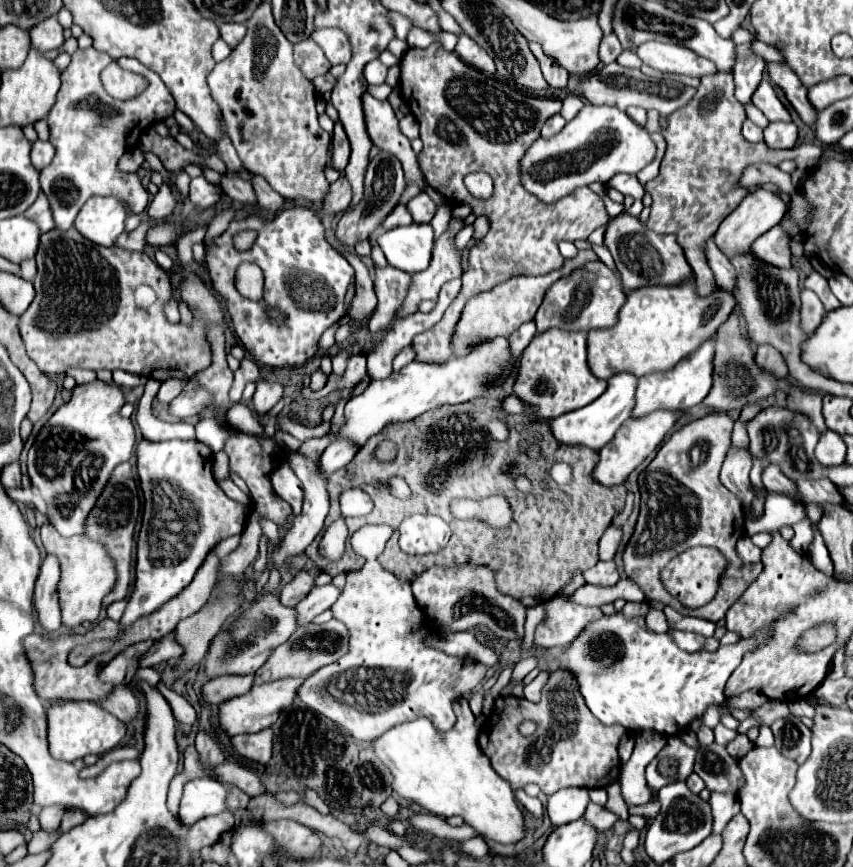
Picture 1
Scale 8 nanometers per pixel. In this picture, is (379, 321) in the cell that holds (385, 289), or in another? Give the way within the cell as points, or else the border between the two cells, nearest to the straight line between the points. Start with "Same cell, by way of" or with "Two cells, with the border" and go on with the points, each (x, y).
Same cell, by way of (389, 305)

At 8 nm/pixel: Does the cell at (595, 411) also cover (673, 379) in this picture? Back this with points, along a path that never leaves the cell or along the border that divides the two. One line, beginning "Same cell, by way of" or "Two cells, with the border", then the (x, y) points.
Two cells, with the border (632, 417), (632, 410), (634, 409), (635, 404), (635, 389), (637, 388), (638, 378)

